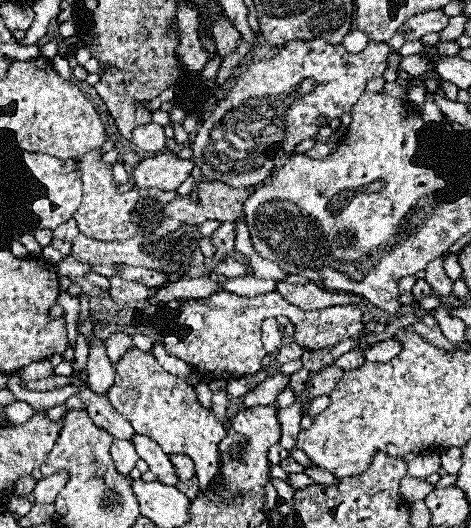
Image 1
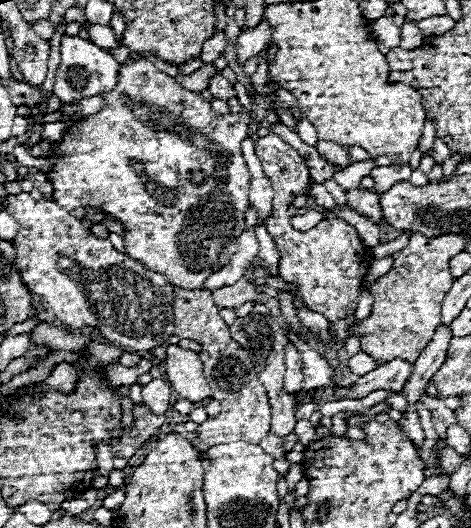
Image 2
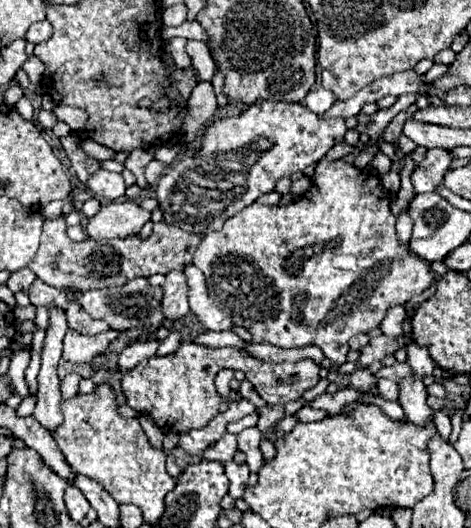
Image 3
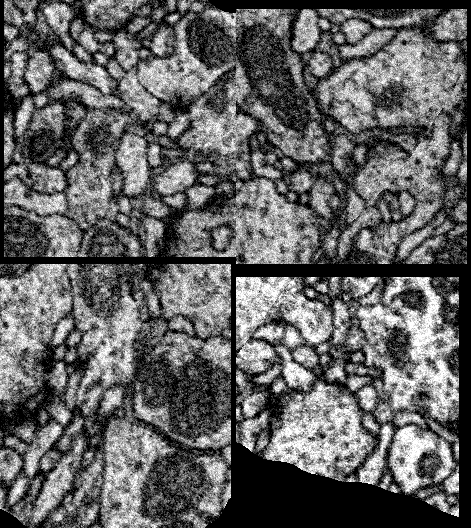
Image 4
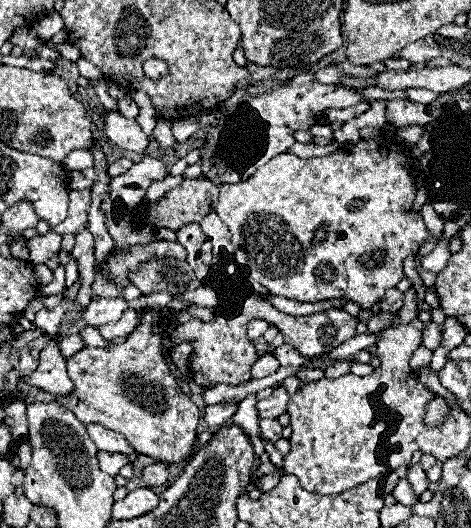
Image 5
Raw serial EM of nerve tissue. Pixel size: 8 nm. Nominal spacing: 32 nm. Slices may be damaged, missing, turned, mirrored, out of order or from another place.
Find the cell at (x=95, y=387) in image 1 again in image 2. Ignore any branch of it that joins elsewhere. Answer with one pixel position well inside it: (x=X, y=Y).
(x=394, y=374)

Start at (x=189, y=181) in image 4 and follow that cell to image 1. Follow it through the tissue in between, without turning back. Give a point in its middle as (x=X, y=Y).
(x=151, y=139)

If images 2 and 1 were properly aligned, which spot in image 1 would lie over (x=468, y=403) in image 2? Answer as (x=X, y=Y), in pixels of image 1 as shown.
(x=47, y=431)

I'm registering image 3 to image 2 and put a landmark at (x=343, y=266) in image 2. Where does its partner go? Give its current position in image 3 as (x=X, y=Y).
(x=168, y=405)

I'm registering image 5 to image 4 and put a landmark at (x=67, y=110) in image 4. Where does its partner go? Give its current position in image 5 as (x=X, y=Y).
(x=126, y=265)

